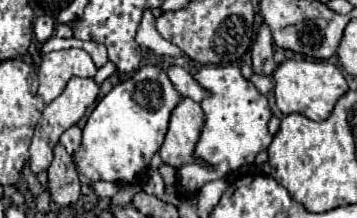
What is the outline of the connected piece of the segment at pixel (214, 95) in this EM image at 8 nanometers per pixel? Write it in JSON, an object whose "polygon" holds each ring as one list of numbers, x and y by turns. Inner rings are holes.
{"polygon":[[204,65,194,73,194,79,210,93,200,103,206,123,196,143,194,159,206,159,212,169,200,167,198,161,178,167,178,191,184,197,196,195,208,181,222,179,244,165,252,165,256,155,266,151,272,143,272,135,268,131,268,121,272,117,268,99,242,77,238,65]]}

